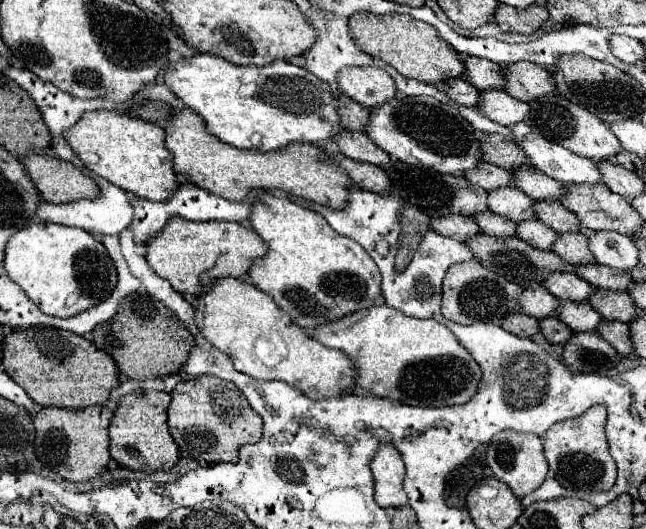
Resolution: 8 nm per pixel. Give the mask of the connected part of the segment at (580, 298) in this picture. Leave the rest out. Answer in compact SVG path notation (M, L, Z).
M551 273L547 279L549 281L545 281L545 287L563 301L585 303L595 293L595 287L575 273Z

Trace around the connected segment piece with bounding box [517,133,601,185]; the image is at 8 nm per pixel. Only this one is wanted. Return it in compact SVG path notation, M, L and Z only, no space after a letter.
M529 135L517 143L531 159L531 165L561 183L601 183L597 163L569 153L565 147L547 141L543 135Z

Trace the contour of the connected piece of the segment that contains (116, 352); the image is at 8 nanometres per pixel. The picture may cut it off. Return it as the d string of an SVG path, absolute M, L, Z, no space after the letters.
M131 295L121 301L119 311L111 323L95 327L93 343L115 359L121 375L129 379L161 379L181 371L195 339L177 319L177 315L161 305L161 301L145 295L143 299Z

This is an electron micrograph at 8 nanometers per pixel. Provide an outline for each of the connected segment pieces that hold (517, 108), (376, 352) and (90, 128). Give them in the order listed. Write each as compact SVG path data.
M483 91L479 111L499 125L513 127L529 117L529 105L513 99L507 91Z
M373 305L369 309L357 311L343 319L331 321L327 325L319 325L311 331L311 335L327 347L341 349L345 355L351 357L359 375L355 383L363 389L373 391L377 397L395 399L407 405L421 405L421 407L441 407L441 405L461 405L467 403L479 387L481 381L481 367L471 357L471 353L457 341L457 337L447 329L447 325L435 319L415 319L407 317L397 309L387 305Z
M113 111L85 113L79 121L81 123L67 131L65 139L87 169L123 191L149 201L167 201L177 191L177 185L181 183L173 169L173 157L165 147L163 127Z

